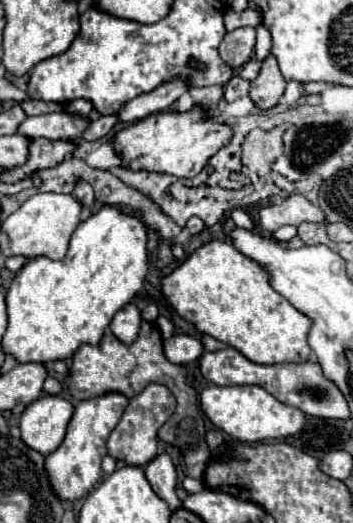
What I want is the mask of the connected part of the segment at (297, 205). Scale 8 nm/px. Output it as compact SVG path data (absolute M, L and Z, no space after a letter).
M290 194L280 204L270 204L260 210L260 224L266 232L276 232L284 224L300 226L302 222L322 222L322 210L308 202L302 194Z

